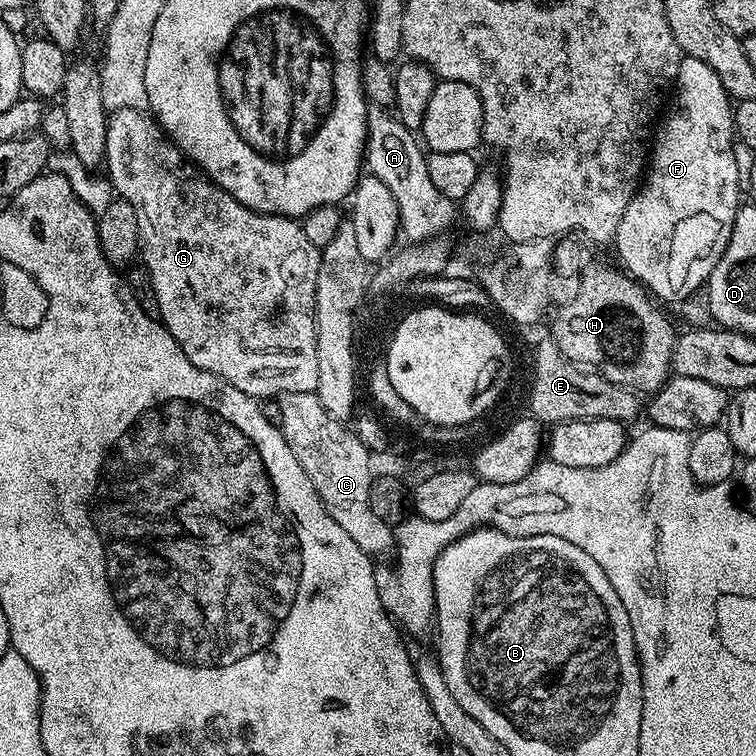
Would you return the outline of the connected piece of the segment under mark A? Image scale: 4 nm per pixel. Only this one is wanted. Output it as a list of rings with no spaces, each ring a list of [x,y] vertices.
[[[371,104],[367,108],[367,130],[365,132],[365,159],[364,164],[369,175],[378,178],[386,185],[394,200],[398,202],[400,229],[411,243],[423,243],[435,239],[440,232],[446,229],[454,218],[455,201],[446,198],[443,191],[436,187],[430,178],[427,157],[422,154],[421,145],[415,142],[413,131],[399,120],[399,117],[388,111],[383,105]]]

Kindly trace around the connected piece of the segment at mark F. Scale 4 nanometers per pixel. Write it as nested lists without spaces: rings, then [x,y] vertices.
[[[684,56],[674,81],[675,92],[672,109],[663,113],[664,121],[662,116],[655,129],[642,183],[636,189],[630,206],[626,206],[622,222],[618,222],[614,249],[625,264],[623,267],[627,275],[643,285],[657,301],[683,302],[689,296],[697,295],[707,285],[708,275],[714,266],[718,266],[726,250],[726,242],[730,242],[736,211],[742,203],[742,168],[736,165],[736,152],[732,149],[734,108],[718,74],[714,74],[706,62],[698,62],[698,58],[693,56]]]

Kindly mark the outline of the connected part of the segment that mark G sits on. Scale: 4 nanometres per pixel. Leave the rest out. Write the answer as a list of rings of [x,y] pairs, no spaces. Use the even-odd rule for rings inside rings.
[[[118,108],[108,117],[106,130],[107,179],[110,181],[115,195],[134,206],[134,214],[138,214],[138,234],[140,235],[140,251],[145,267],[152,264],[150,278],[156,276],[153,286],[157,295],[159,321],[168,320],[164,329],[169,334],[176,332],[180,336],[178,346],[184,344],[182,354],[186,358],[192,356],[190,362],[202,371],[222,378],[230,386],[242,390],[242,394],[253,398],[279,398],[284,392],[315,392],[318,386],[318,338],[316,337],[316,315],[314,314],[314,290],[316,289],[316,271],[320,265],[320,249],[306,238],[301,221],[290,216],[271,216],[265,212],[255,212],[242,202],[238,202],[229,192],[213,184],[195,164],[164,135],[164,129],[156,123],[147,111],[139,108]]]

